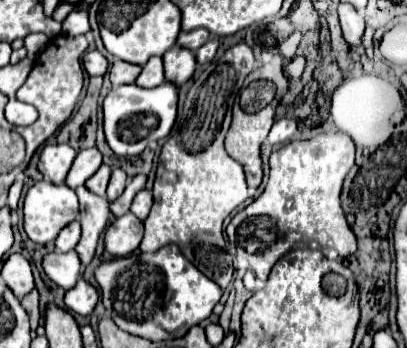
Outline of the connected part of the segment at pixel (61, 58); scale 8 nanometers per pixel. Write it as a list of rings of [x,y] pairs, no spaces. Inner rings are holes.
[[[56,36],[48,48],[38,56],[38,62],[34,64],[32,72],[28,74],[28,80],[22,84],[22,88],[16,92],[18,100],[32,100],[32,106],[36,106],[38,110],[38,120],[30,126],[16,126],[16,132],[20,132],[20,136],[24,136],[26,142],[26,152],[28,156],[32,156],[36,152],[38,146],[42,146],[72,114],[78,96],[82,92],[82,66],[80,66],[80,58],[84,54],[84,50],[88,48],[88,40],[84,36],[76,36],[76,38],[68,38],[68,36]]]

